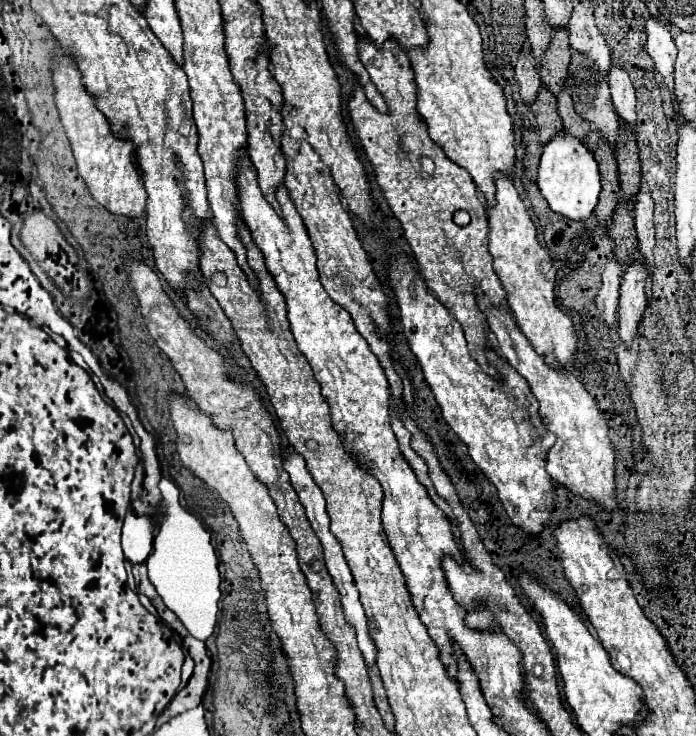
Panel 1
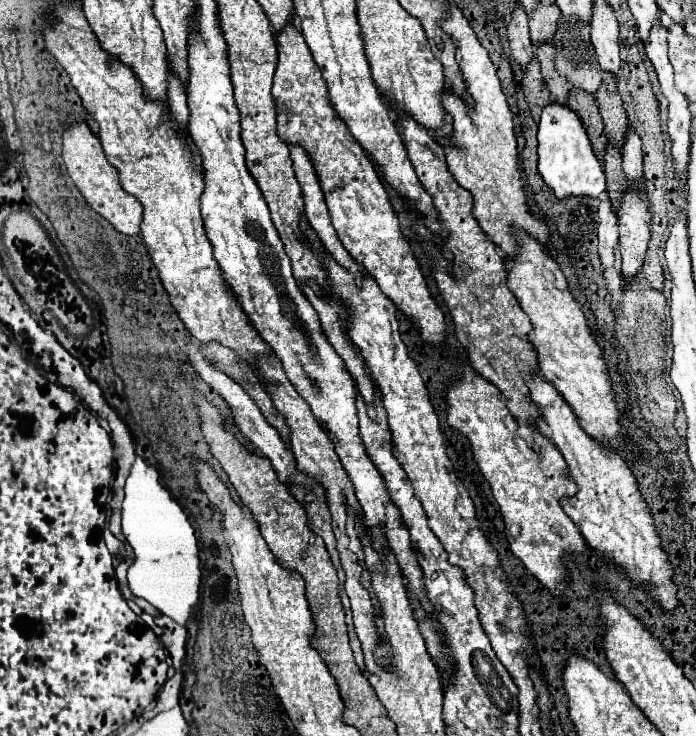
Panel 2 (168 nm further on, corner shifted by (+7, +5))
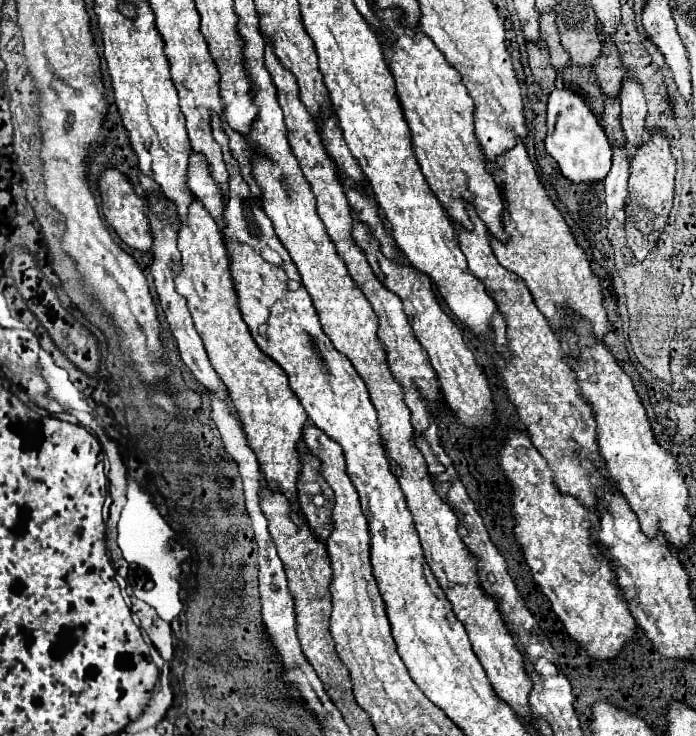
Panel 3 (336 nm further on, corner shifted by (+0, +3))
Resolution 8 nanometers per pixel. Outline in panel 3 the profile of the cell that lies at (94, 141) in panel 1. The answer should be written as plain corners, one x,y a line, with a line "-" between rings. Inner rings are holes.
106,170
100,178
98,190
100,190
100,196
102,196
104,218
116,230
120,240
124,244
128,244
130,248
136,248
136,250
142,250
142,252
150,250
152,248
152,234
150,234
148,218
144,214
144,198
136,194
136,190
128,182
128,178
124,174
120,174
118,170

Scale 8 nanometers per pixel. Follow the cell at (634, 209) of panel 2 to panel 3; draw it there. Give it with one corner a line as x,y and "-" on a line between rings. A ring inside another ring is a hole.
652,132
648,136
648,142
640,144
630,160
630,180
628,180
628,198
626,198
626,209
625,209
625,230
626,240
628,246
632,248
634,256
638,260
646,258
648,252
652,250
652,246
656,244
666,224
664,220
668,220
670,216
670,210
672,210
672,202
674,202
674,174
666,174
666,134
664,132

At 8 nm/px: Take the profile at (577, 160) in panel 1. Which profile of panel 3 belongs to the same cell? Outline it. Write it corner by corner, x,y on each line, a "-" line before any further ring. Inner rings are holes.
568,88
554,90
548,100
548,136
546,150
558,162
562,174
572,182
604,180
610,170
612,148
602,124
584,98

